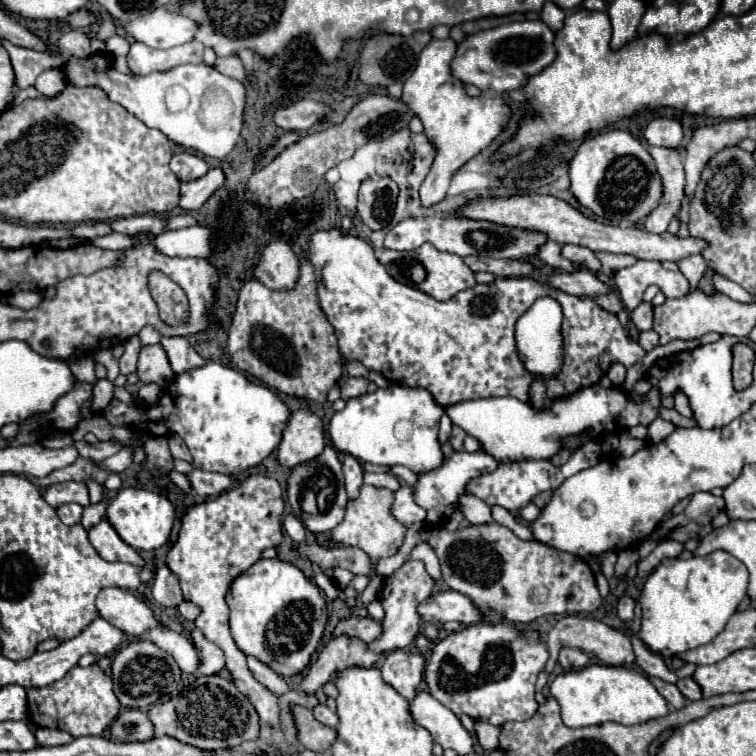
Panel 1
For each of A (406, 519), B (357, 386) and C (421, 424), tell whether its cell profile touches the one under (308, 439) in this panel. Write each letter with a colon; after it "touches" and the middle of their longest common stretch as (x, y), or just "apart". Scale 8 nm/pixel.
A: apart
B: apart
C: touches (326, 437)

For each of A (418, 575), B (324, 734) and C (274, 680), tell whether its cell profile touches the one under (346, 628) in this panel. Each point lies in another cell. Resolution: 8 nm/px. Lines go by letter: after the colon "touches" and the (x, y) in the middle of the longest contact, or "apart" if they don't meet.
A: touches (378, 636)
B: apart
C: apart

